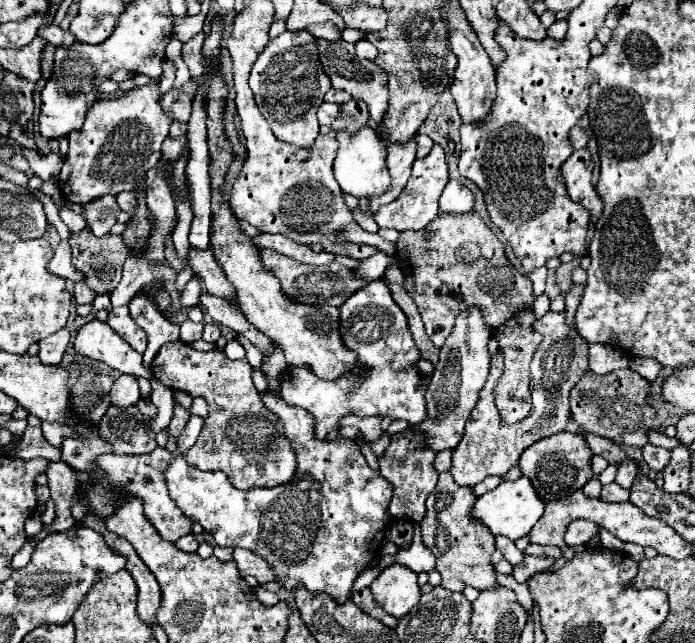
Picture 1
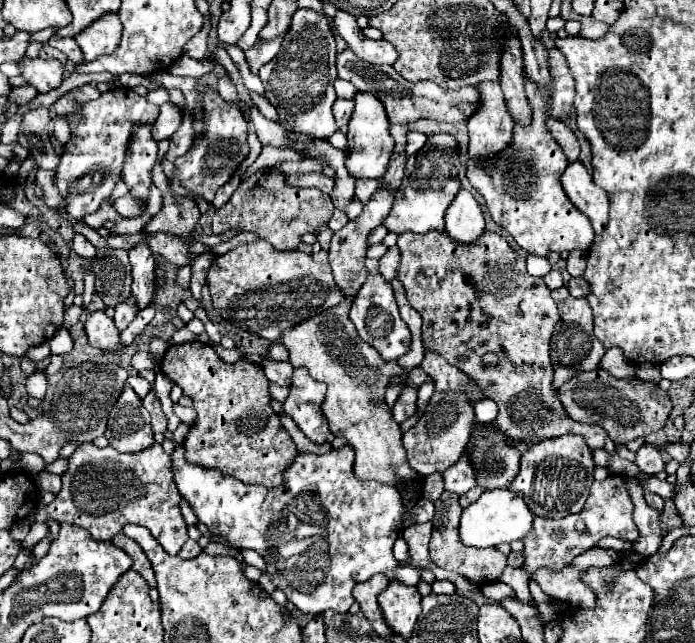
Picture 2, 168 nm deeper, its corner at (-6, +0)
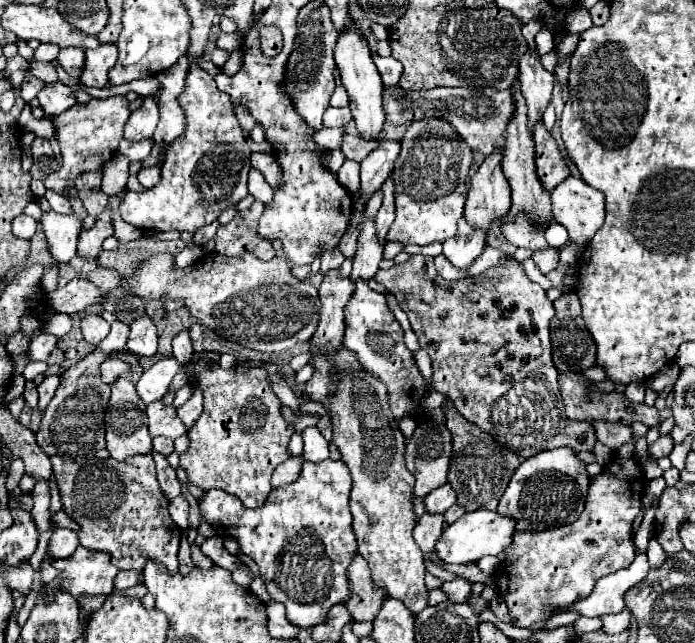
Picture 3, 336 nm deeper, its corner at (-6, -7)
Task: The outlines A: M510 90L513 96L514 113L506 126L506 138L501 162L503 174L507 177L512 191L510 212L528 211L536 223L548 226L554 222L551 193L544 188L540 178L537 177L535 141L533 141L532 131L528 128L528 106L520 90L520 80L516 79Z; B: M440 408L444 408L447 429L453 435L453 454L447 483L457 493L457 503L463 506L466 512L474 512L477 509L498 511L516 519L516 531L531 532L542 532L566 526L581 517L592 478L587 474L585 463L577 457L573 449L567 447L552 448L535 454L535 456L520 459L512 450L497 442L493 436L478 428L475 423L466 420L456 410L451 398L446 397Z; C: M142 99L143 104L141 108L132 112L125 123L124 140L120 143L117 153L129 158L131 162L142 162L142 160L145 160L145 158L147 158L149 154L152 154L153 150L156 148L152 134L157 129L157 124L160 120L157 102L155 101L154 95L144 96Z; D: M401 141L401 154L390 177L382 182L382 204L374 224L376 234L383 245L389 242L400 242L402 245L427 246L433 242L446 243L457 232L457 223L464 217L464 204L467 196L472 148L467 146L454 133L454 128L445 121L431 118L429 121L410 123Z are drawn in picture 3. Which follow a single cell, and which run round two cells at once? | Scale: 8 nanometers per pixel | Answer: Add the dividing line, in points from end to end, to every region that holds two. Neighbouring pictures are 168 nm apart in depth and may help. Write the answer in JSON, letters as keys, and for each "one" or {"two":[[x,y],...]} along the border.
{"A":"one","B":{"two":[[522,459],[498,501],[497,510]]},"C":{"two":[[151,137],[144,137],[139,141],[124,140]]},"D":{"two":[[390,177],[394,183],[395,215],[385,235],[388,240]]}}

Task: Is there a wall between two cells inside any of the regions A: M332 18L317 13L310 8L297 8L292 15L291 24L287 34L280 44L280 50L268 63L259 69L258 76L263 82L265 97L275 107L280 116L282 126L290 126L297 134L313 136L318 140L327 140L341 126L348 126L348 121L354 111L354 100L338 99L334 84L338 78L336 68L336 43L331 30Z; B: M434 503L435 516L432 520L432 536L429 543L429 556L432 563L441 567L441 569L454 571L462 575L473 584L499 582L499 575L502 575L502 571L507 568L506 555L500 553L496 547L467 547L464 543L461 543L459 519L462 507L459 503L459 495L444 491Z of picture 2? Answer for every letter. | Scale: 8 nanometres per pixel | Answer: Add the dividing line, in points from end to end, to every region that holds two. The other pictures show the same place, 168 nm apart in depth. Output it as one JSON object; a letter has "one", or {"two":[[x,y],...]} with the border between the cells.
{"A":{"two":[[337,98],[331,105],[331,114],[338,127]]},"B":"one"}

